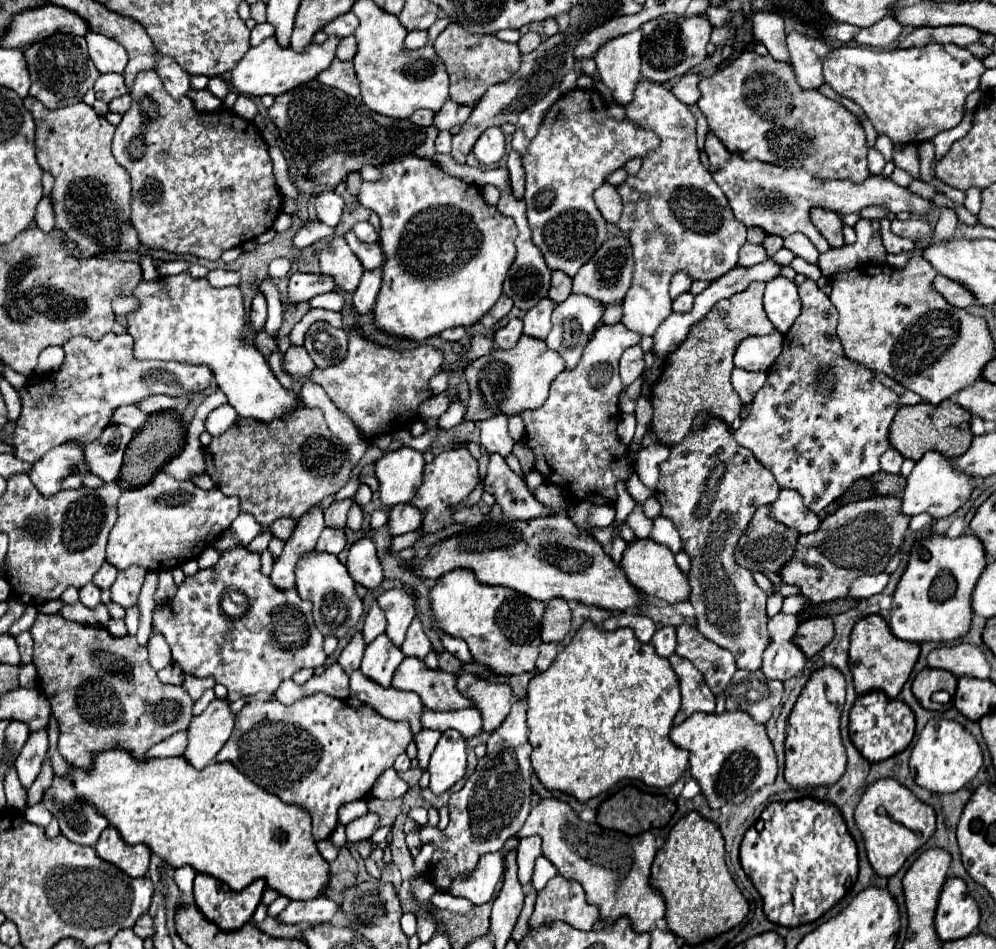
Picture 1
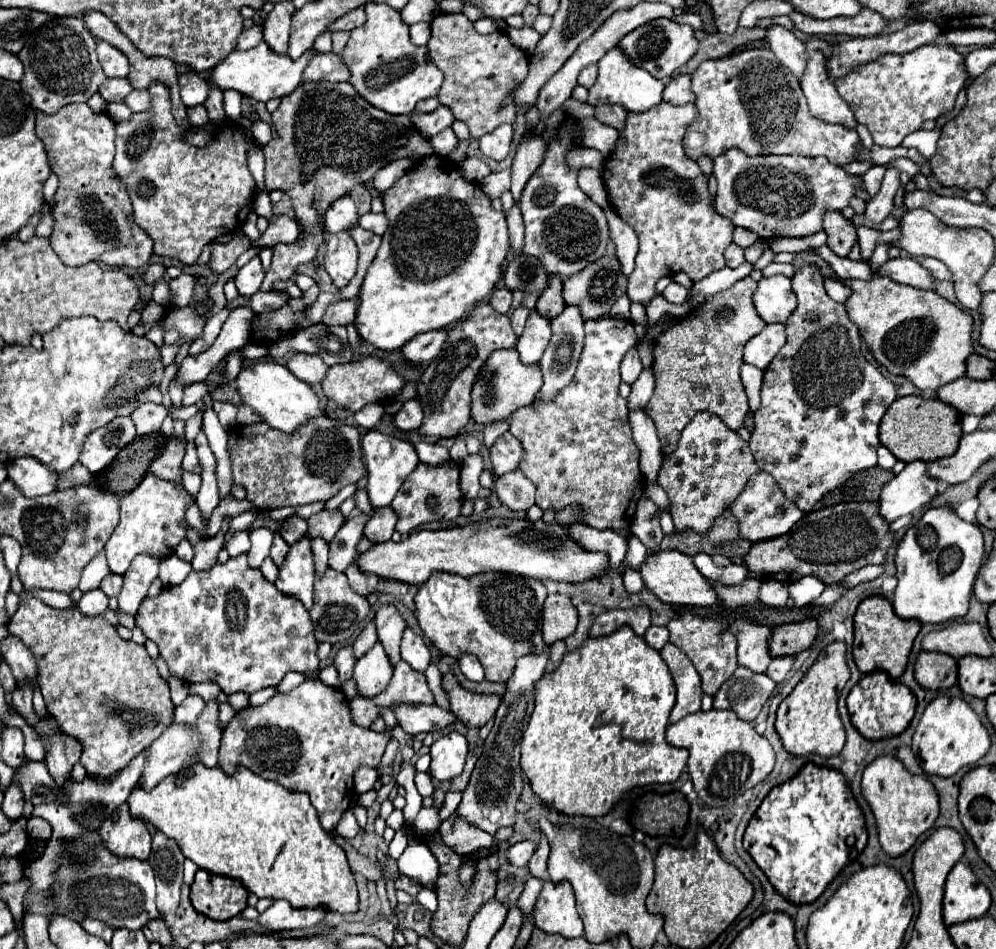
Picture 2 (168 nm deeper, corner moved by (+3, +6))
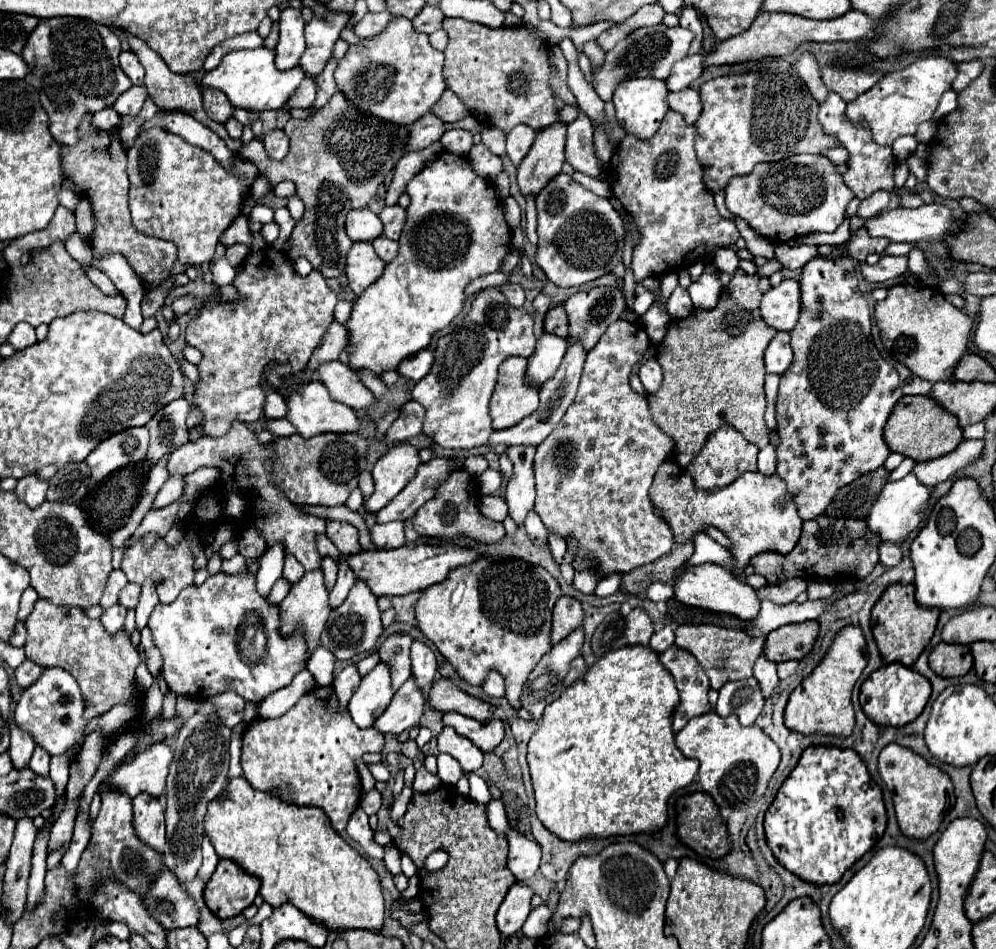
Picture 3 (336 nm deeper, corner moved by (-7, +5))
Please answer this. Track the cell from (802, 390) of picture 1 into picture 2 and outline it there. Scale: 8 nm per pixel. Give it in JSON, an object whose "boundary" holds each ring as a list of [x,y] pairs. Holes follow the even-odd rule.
{"boundary":[[[804,263],[796,269],[792,291],[798,297],[798,307],[786,321],[786,345],[764,371],[762,403],[754,415],[750,451],[760,471],[770,473],[784,495],[796,503],[800,511],[810,513],[826,493],[840,487],[854,473],[876,465],[880,419],[898,395],[894,383],[862,355],[858,327],[850,321],[846,305],[828,297],[824,275],[816,265]]]}

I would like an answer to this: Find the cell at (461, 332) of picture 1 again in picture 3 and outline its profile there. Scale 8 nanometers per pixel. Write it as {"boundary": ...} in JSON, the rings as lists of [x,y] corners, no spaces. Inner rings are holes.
{"boundary":[[[422,348],[414,356],[408,356],[406,360],[402,360],[398,366],[398,372],[408,380],[418,382],[422,376],[430,372],[432,364],[434,364],[434,348]]]}

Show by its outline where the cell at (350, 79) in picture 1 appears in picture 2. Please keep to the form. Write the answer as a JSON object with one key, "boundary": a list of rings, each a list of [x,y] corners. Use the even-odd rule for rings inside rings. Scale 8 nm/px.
{"boundary":[[[318,53],[310,59],[310,63],[304,69],[302,75],[302,83],[308,81],[348,81],[350,79],[350,71],[346,69],[346,65],[342,63],[342,59],[336,53]]]}

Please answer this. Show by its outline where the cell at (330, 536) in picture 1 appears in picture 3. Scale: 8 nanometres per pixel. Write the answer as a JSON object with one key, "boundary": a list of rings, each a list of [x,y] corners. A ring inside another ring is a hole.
{"boundary":[[[324,556],[322,558],[322,572],[324,572],[324,578],[326,578],[326,588],[332,590],[334,582],[336,582],[336,572],[338,572],[336,560],[330,558],[330,556]]]}

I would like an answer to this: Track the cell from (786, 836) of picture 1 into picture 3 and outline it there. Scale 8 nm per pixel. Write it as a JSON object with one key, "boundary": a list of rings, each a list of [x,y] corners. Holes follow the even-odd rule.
{"boundary":[[[810,746],[780,786],[764,816],[766,842],[776,860],[804,882],[832,886],[884,834],[886,810],[880,788],[872,782],[856,752]]]}

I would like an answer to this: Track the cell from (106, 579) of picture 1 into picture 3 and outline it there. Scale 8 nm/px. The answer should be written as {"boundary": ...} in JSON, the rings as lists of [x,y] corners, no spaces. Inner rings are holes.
{"boundary":[[[128,582],[128,584],[122,588],[120,596],[118,596],[118,604],[122,604],[124,608],[134,608],[134,606],[138,604],[138,596],[140,596],[140,584]]]}

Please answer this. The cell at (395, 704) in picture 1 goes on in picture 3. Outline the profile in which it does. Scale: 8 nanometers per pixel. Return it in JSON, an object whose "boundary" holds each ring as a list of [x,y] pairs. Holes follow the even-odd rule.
{"boundary":[[[446,712],[442,716],[442,722],[444,722],[444,726],[454,728],[460,736],[470,738],[484,752],[494,750],[504,738],[504,726],[500,720],[478,722],[474,718],[466,718],[466,716],[456,714],[456,712]]]}

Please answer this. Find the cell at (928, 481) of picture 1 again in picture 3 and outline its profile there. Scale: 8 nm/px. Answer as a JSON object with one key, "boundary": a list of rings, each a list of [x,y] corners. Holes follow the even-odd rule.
{"boundary":[[[908,474],[906,478],[902,480],[896,480],[896,482],[888,482],[878,500],[874,502],[866,522],[868,522],[868,528],[872,532],[876,532],[882,542],[890,540],[890,542],[902,542],[912,530],[916,530],[928,510],[928,504],[930,504],[930,496],[932,496],[932,490],[928,486],[924,486],[914,474]]]}

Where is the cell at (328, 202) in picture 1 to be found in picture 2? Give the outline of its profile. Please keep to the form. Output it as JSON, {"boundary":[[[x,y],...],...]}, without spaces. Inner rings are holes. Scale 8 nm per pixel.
{"boundary":[[[346,195],[330,205],[326,211],[326,231],[328,233],[340,233],[340,231],[350,231],[354,225],[358,225],[358,213],[354,201]]]}

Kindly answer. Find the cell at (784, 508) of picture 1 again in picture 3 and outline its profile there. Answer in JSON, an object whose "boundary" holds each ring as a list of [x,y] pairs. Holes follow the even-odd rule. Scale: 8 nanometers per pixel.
{"boundary":[[[668,460],[664,462],[650,486],[650,500],[654,508],[662,512],[662,518],[668,522],[674,540],[678,544],[692,540],[696,532],[702,532],[706,526],[716,526],[732,540],[732,556],[736,560],[736,570],[742,572],[750,558],[760,552],[780,552],[788,554],[796,540],[800,538],[802,518],[792,496],[786,490],[784,480],[776,474],[766,476],[762,472],[746,472],[734,480],[728,488],[716,488],[716,492],[700,492],[694,488],[692,478],[682,472],[682,468]]]}

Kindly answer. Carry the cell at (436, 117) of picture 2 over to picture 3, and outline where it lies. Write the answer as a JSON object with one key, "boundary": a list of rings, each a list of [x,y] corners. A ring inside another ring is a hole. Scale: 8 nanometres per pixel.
{"boundary":[[[428,112],[420,120],[410,124],[408,128],[410,128],[410,136],[412,136],[412,140],[408,142],[408,150],[422,150],[442,138],[442,134],[446,132],[446,122],[438,116],[434,116],[432,112]]]}

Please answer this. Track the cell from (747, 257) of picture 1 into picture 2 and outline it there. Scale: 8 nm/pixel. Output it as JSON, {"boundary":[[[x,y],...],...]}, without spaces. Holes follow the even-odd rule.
{"boundary":[[[730,243],[730,247],[726,247],[724,251],[724,259],[726,267],[738,267],[744,261],[744,251],[736,243]]]}

